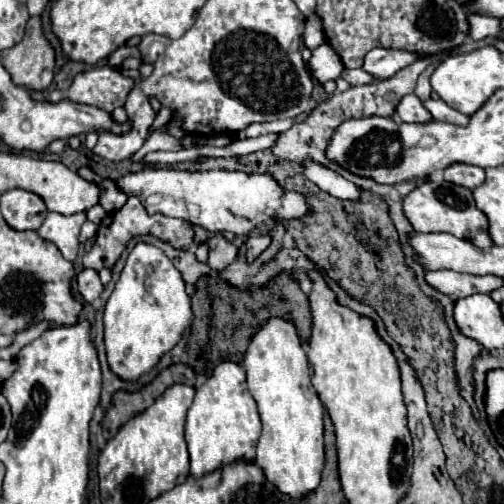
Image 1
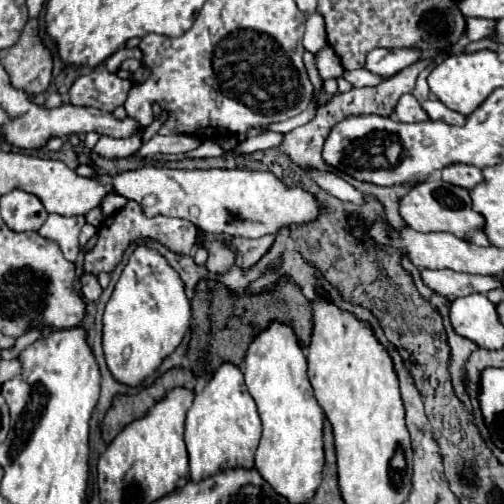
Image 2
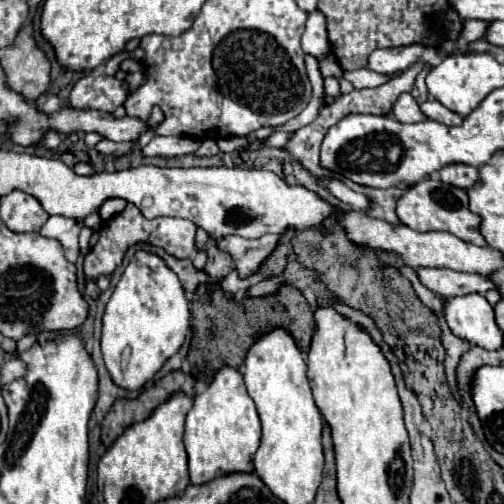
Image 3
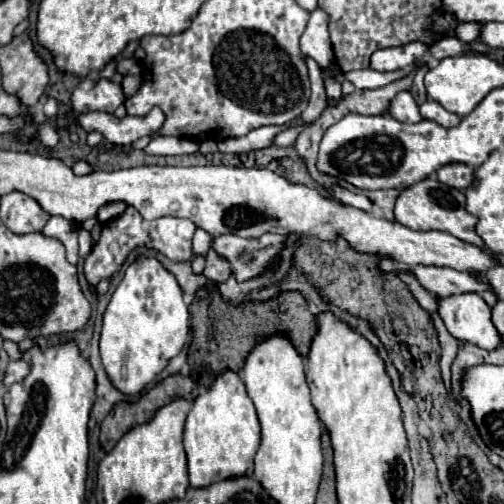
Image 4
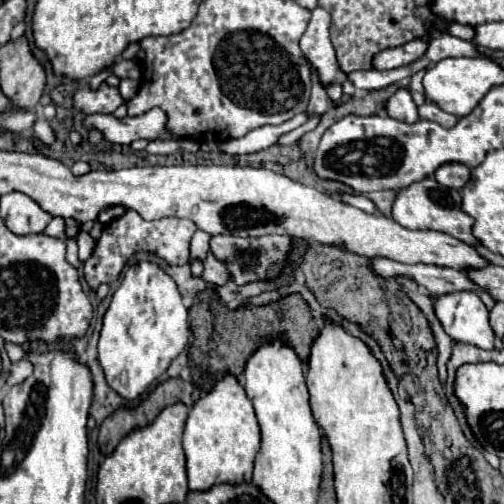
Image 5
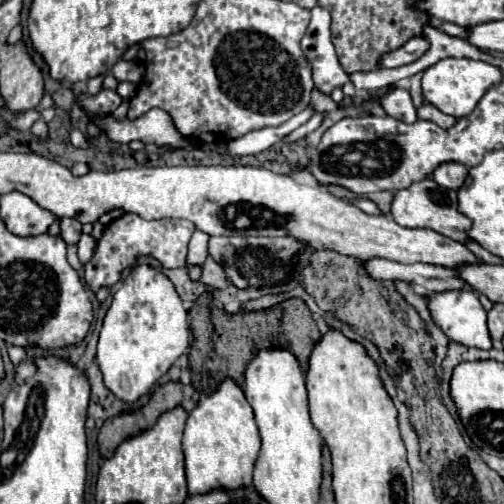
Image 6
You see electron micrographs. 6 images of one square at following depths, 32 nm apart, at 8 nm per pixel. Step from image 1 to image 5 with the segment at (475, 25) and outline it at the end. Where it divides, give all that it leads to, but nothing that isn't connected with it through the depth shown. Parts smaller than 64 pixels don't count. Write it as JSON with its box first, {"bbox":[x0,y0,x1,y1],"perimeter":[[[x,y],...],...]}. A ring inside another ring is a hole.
{"bbox":[448,24,476,42],"perimeter":[[[450,24],[448,26],[448,32],[452,32],[454,36],[470,42],[476,36],[476,26],[470,26],[470,24]]]}

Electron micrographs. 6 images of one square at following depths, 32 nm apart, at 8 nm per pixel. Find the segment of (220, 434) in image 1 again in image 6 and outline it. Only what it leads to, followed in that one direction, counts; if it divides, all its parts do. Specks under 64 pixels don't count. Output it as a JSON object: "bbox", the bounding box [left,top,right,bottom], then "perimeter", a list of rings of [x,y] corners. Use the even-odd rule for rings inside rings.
{"bbox":[182,380,260,494],"perimeter":[[[234,380],[220,382],[220,388],[196,404],[188,414],[182,438],[186,456],[188,494],[206,494],[214,488],[240,488],[252,484],[254,460],[260,450],[260,432],[252,406]]]}

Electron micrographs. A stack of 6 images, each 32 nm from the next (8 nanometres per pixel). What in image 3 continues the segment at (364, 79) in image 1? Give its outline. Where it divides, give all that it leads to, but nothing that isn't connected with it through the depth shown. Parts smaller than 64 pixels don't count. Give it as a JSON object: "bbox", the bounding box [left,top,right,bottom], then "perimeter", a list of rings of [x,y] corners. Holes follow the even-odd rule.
{"bbox":[344,68,392,88],"perimeter":[[[360,68],[360,70],[346,72],[344,78],[348,82],[352,82],[354,88],[376,88],[376,86],[388,82],[392,76],[384,76],[384,74],[378,74],[378,72],[368,70],[368,68]]]}

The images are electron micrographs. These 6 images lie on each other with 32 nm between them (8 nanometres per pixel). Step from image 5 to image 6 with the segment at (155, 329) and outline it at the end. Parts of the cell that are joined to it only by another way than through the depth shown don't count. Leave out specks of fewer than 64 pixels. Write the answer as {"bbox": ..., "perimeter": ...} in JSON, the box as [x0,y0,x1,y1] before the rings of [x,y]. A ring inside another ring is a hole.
{"bbox":[96,264,188,402],"perimeter":[[[150,264],[130,270],[104,316],[98,340],[96,362],[104,374],[104,384],[124,402],[136,402],[154,382],[168,372],[174,360],[188,348],[188,312],[168,276]]]}

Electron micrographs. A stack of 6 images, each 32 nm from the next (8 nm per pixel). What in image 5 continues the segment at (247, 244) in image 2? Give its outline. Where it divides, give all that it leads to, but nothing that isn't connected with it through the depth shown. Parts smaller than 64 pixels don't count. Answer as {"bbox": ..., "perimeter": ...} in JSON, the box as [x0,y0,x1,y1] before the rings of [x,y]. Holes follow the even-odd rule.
{"bbox":[212,236,290,284],"perimeter":[[[216,236],[212,252],[216,258],[226,260],[230,276],[236,284],[246,284],[254,280],[266,280],[280,274],[290,250],[290,236],[260,236],[260,238],[238,238],[238,236]]]}

